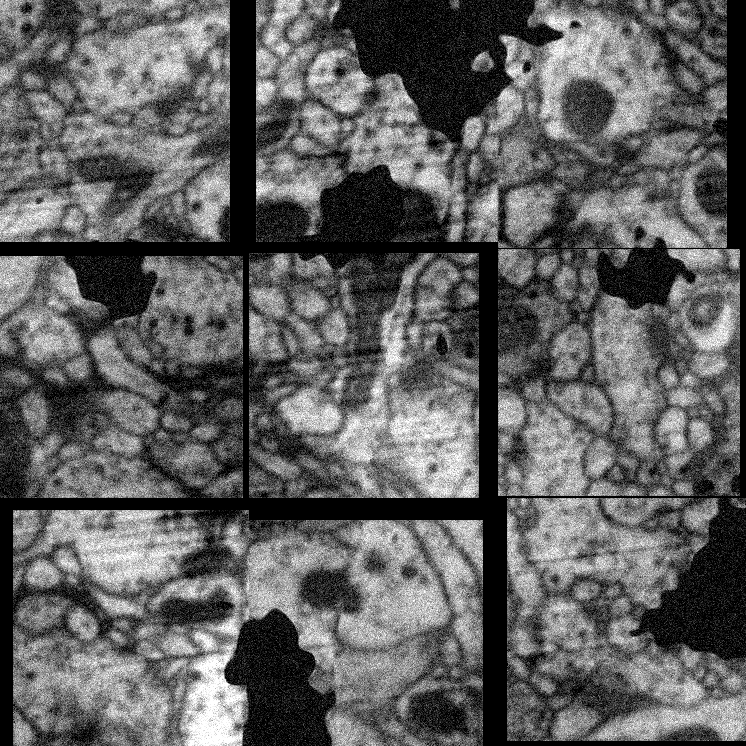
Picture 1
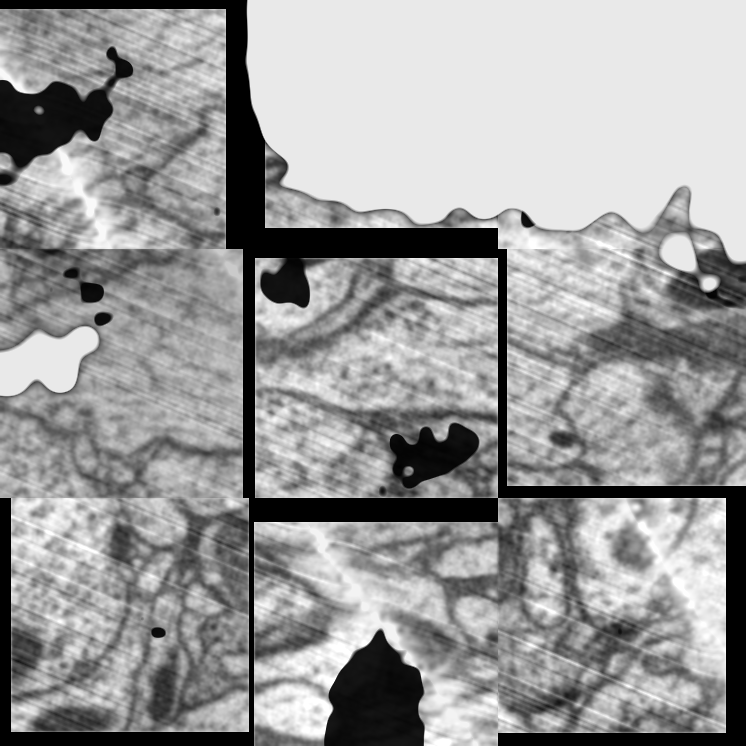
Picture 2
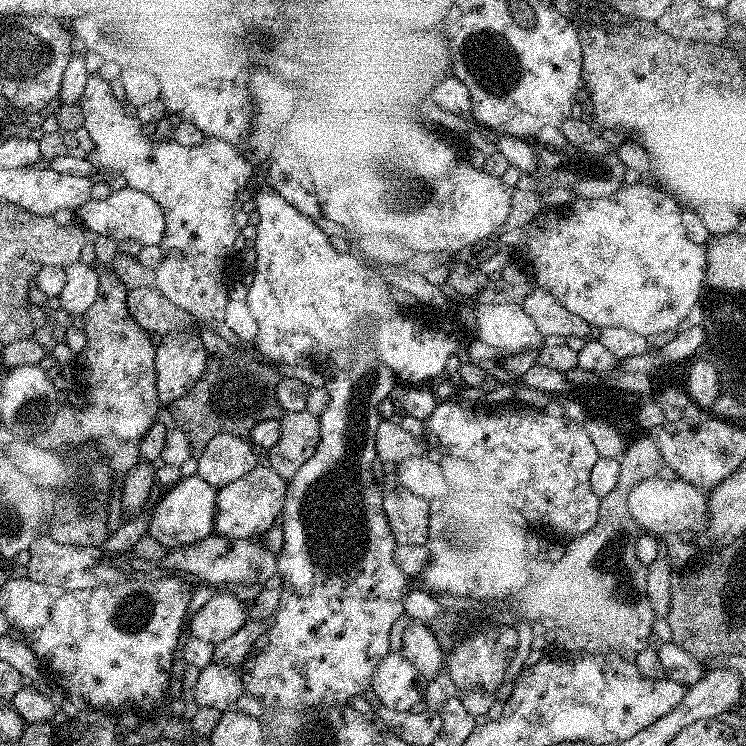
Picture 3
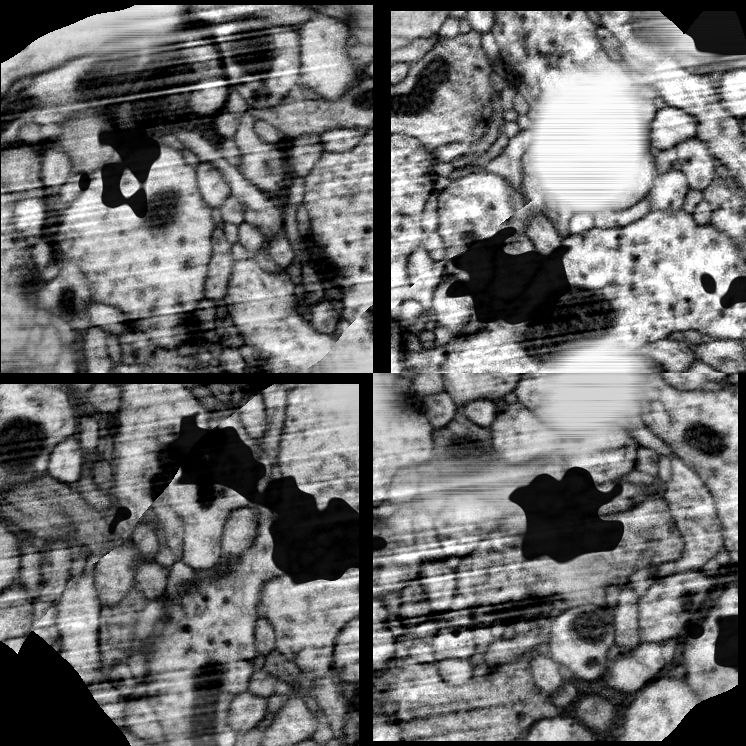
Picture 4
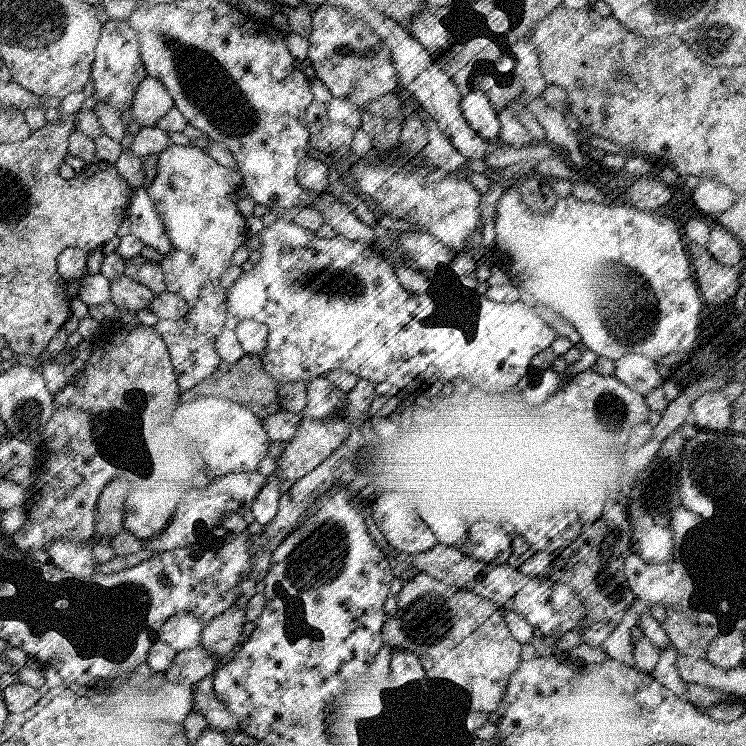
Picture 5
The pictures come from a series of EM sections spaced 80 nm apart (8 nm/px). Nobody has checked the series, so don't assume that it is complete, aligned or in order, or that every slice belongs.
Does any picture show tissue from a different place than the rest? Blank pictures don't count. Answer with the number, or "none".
2

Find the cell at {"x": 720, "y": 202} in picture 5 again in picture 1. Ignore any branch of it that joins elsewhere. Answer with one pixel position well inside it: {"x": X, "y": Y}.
{"x": 82, "y": 623}

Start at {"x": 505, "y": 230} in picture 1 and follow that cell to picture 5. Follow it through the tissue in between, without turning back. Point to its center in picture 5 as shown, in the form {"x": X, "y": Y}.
{"x": 149, "y": 509}

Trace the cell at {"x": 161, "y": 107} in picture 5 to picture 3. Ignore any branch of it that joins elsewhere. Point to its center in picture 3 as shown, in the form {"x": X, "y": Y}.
{"x": 141, "y": 85}

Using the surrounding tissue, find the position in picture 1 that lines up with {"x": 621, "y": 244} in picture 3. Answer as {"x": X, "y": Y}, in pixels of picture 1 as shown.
{"x": 139, "y": 541}

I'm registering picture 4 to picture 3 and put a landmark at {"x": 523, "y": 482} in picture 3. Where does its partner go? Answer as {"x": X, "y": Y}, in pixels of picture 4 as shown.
{"x": 396, "y": 215}

